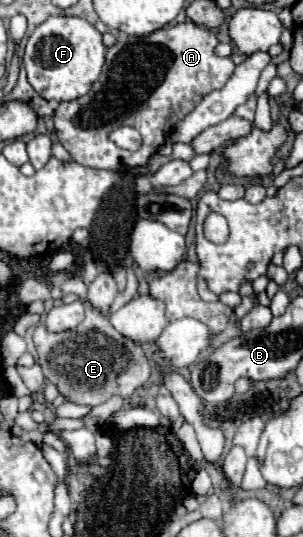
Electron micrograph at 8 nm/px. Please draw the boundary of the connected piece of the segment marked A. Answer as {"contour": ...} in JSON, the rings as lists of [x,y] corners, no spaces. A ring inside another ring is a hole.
{"contour":[[[194,21],[168,25],[146,37],[124,37],[108,49],[102,75],[90,93],[58,105],[56,139],[84,167],[118,173],[122,167],[146,165],[164,145],[172,127],[194,111],[204,95],[224,87],[232,77],[236,65],[232,59],[222,59],[214,53],[218,43],[218,37],[208,27]],[[122,125],[140,131],[142,147],[138,151],[120,149],[106,139],[110,131]]]}

